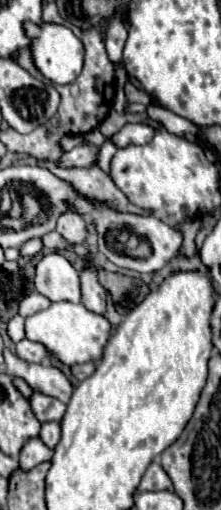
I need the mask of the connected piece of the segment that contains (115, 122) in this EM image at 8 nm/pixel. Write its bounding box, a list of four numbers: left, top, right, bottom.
[99,111,161,137]

